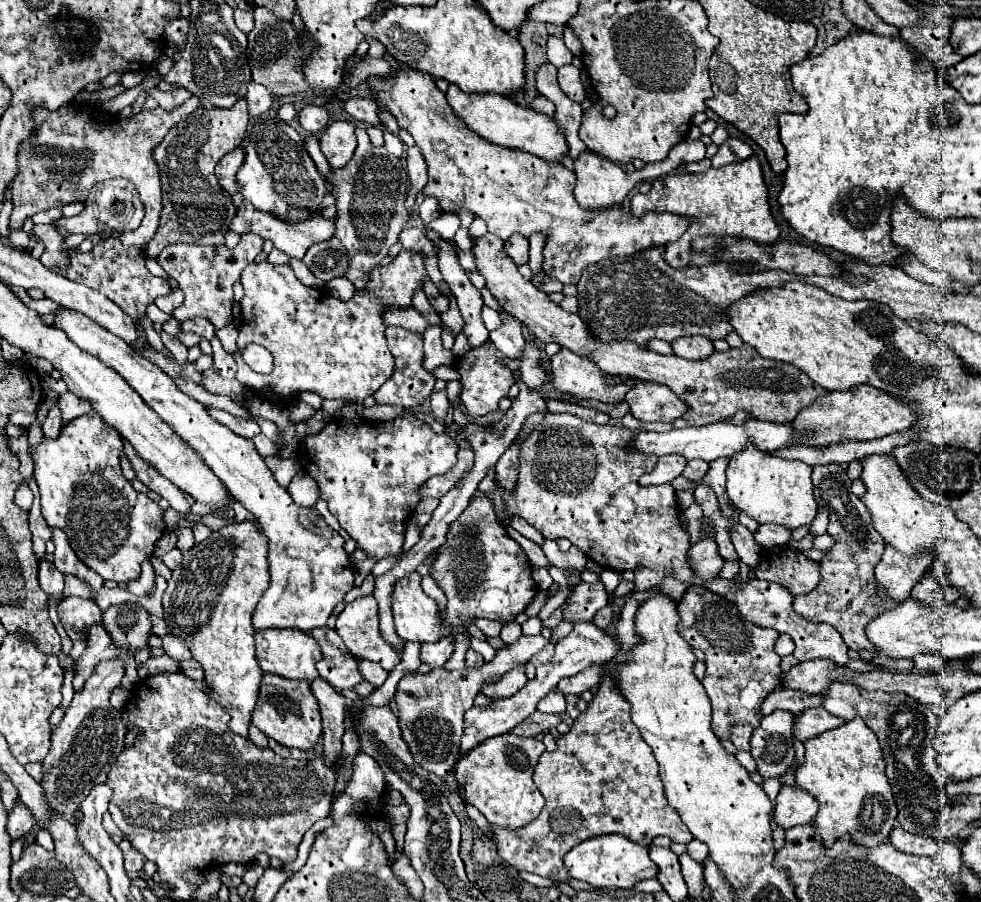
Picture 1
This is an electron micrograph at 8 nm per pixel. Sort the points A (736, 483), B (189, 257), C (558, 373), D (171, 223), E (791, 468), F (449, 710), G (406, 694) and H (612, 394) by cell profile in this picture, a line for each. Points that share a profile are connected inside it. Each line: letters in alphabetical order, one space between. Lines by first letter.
A E
B
C H
D
F G

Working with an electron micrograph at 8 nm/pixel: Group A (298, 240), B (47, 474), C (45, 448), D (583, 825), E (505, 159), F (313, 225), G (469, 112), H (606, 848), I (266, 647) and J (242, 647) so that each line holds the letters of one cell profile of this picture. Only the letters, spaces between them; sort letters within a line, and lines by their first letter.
A F
B C
D
E
G
H
I
J

